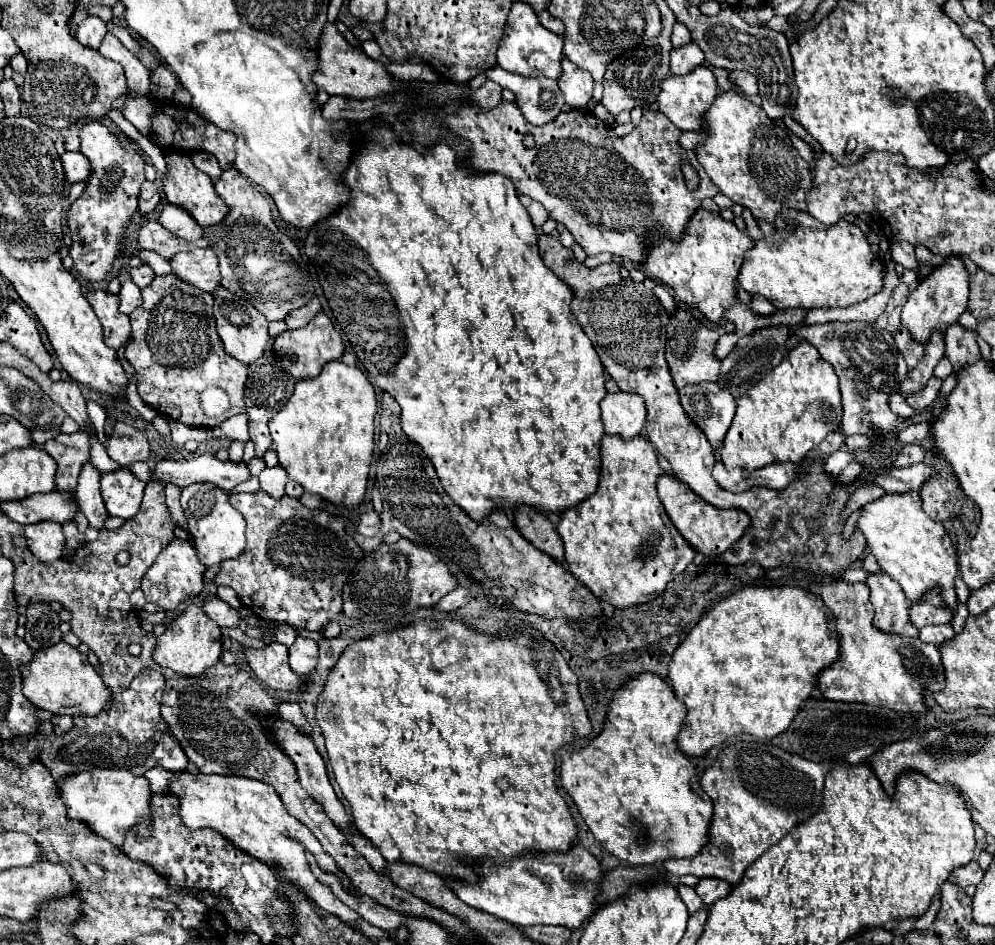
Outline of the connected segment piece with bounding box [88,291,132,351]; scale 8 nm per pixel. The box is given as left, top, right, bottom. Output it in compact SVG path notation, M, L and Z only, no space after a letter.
M92 291L88 293L88 301L104 327L106 345L112 347L114 351L126 347L128 341L132 339L132 327L130 317L120 313L118 309L118 295L108 291Z

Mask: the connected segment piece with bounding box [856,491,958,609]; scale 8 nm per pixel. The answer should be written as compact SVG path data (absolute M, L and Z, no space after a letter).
M916 491L902 495L882 495L880 499L866 503L860 509L856 529L864 533L866 545L876 557L880 569L888 573L896 583L900 583L912 603L918 601L928 589L942 587L944 601L950 609L956 609L956 549L946 535L946 529L924 513L922 499Z

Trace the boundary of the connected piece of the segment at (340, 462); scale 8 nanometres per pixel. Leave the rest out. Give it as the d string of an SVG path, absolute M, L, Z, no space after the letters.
M342 361L326 363L322 373L312 379L296 383L292 397L270 421L270 433L274 451L278 453L280 465L288 471L288 477L304 487L304 491L324 497L338 505L358 505L364 499L370 459L374 451L374 415L376 415L376 393L368 377L356 367Z

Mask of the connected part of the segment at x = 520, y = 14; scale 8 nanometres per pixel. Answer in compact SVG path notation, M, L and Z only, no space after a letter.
M512 3L512 9L510 9L508 21L506 21L506 31L500 41L500 49L498 49L498 65L502 69L506 69L508 73L516 73L522 77L534 77L536 71L532 67L528 67L528 63L526 63L526 59L532 51L544 51L550 59L550 65L542 75L550 77L550 79L558 79L560 77L560 59L562 59L562 37L544 29L538 21L538 15L532 13L532 9L528 9L528 5Z

